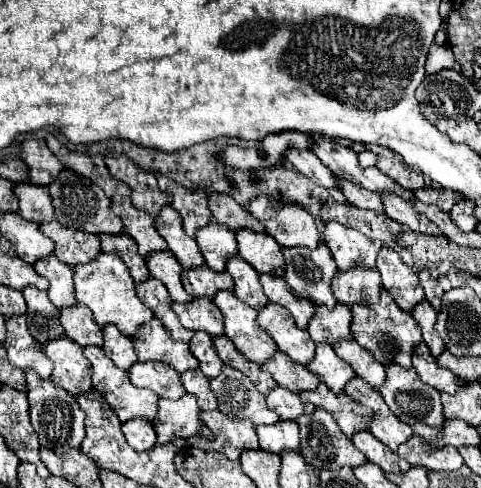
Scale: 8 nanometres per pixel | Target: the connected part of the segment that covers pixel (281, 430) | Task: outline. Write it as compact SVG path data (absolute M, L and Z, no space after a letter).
M277 421L273 425L257 425L255 433L259 437L261 449L271 453L299 447L299 427L295 421Z

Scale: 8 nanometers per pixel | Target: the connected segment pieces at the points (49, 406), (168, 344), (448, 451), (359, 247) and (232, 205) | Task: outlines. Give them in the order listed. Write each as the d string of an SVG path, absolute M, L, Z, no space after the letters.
M27 371L27 397L29 397L29 413L33 429L39 435L39 443L61 451L61 447L79 447L85 437L85 413L81 411L75 397L71 397L67 391L57 387L51 379L39 379L35 371Z
M157 317L141 325L137 329L137 335L133 335L131 339L139 361L163 361L179 373L199 367L197 359L189 351L189 345L171 339L169 331L165 331L165 325Z
M413 435L409 441L405 441L397 455L407 459L411 465L423 465L429 471L453 471L463 465L463 459L455 447L431 447L421 437Z
M327 221L323 241L329 245L339 271L351 267L375 267L375 257L383 247L381 241L367 239L357 229L345 227L337 221Z
M211 193L209 195L209 209L211 209L211 215L217 223L223 223L233 231L237 231L241 227L257 231L257 233L263 231L263 225L243 205L239 205L233 197L229 197L225 193Z

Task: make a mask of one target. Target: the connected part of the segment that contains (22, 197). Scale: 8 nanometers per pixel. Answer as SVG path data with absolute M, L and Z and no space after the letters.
M17 183L13 189L15 189L15 195L19 197L19 215L23 219L35 221L35 223L47 223L55 219L47 187Z

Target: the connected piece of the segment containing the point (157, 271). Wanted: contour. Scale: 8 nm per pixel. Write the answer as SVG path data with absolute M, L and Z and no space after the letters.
M157 251L147 255L147 269L151 277L157 277L169 291L175 303L189 303L193 297L181 285L181 265L171 251Z

